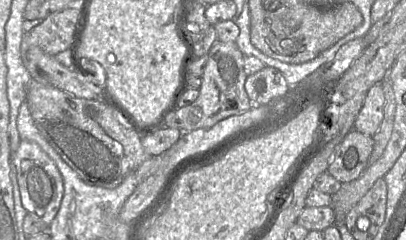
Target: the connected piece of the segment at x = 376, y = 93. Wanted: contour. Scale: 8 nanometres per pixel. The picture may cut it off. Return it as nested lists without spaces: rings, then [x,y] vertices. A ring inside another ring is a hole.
[[[382,83],[373,85],[367,92],[363,105],[355,119],[353,129],[373,136],[384,116],[385,95]]]

